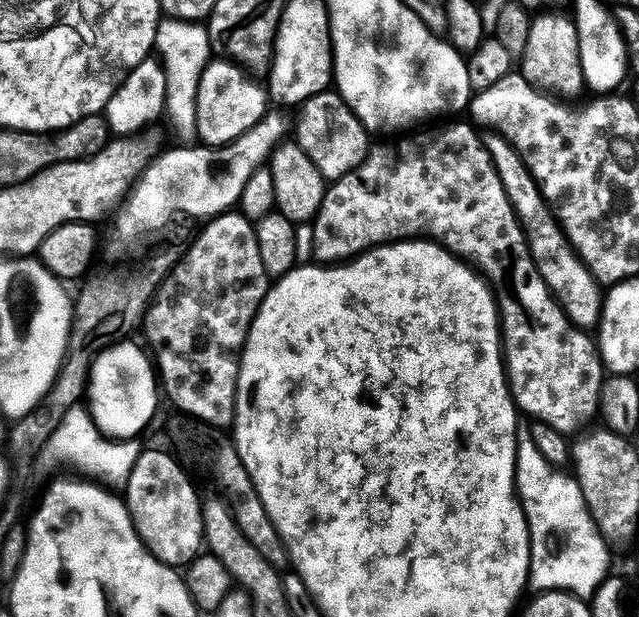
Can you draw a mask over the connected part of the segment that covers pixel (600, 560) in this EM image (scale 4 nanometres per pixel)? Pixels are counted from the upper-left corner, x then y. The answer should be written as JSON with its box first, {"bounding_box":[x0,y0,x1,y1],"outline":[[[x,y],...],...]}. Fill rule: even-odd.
{"bounding_box":[517,422,610,601],"outline":[[[525,422],[517,425],[517,495],[521,497],[521,505],[525,511],[525,517],[529,523],[529,540],[533,544],[531,554],[531,566],[529,567],[530,585],[541,584],[540,591],[568,592],[580,596],[582,600],[592,601],[597,589],[610,575],[609,552],[610,545],[605,543],[601,531],[597,529],[597,523],[589,512],[587,502],[583,498],[583,490],[578,486],[568,471],[554,468],[547,458],[535,446],[533,441],[533,429]]]}

